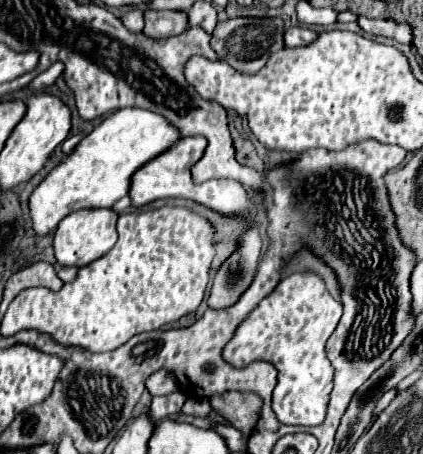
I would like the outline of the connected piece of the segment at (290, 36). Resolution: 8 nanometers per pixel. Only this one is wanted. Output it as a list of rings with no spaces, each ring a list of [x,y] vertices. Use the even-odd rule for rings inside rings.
[[[293,26],[293,28],[285,30],[285,46],[295,48],[295,46],[301,46],[301,44],[309,44],[315,36],[317,34],[307,26]]]

